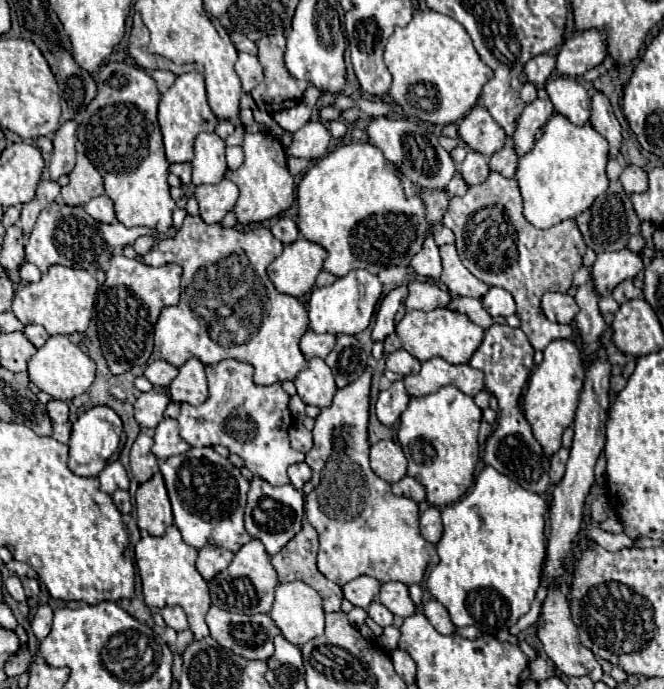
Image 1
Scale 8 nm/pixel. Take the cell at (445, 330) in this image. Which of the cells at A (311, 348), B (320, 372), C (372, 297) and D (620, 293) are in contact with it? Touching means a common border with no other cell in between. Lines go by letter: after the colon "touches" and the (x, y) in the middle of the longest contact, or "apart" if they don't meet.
A: apart
B: apart
C: apart
D: apart

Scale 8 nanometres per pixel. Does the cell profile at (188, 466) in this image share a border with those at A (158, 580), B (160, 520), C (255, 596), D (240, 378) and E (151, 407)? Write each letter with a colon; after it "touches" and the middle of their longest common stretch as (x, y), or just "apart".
A: touches (183, 539)
B: touches (168, 496)
C: touches (243, 544)
D: touches (202, 446)
E: apart

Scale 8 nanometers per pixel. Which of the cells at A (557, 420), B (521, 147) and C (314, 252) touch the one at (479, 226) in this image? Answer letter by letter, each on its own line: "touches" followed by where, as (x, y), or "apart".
A: touches (554, 340)
B: apart
C: apart

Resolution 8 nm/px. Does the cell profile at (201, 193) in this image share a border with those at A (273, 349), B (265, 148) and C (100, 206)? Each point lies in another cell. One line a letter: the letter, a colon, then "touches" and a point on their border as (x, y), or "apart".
A: touches (206, 222)
B: touches (237, 188)
C: apart

